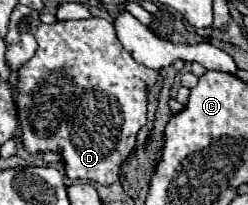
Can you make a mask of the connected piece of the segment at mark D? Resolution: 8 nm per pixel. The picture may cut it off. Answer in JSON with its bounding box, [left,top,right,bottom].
[16,18,158,186]

